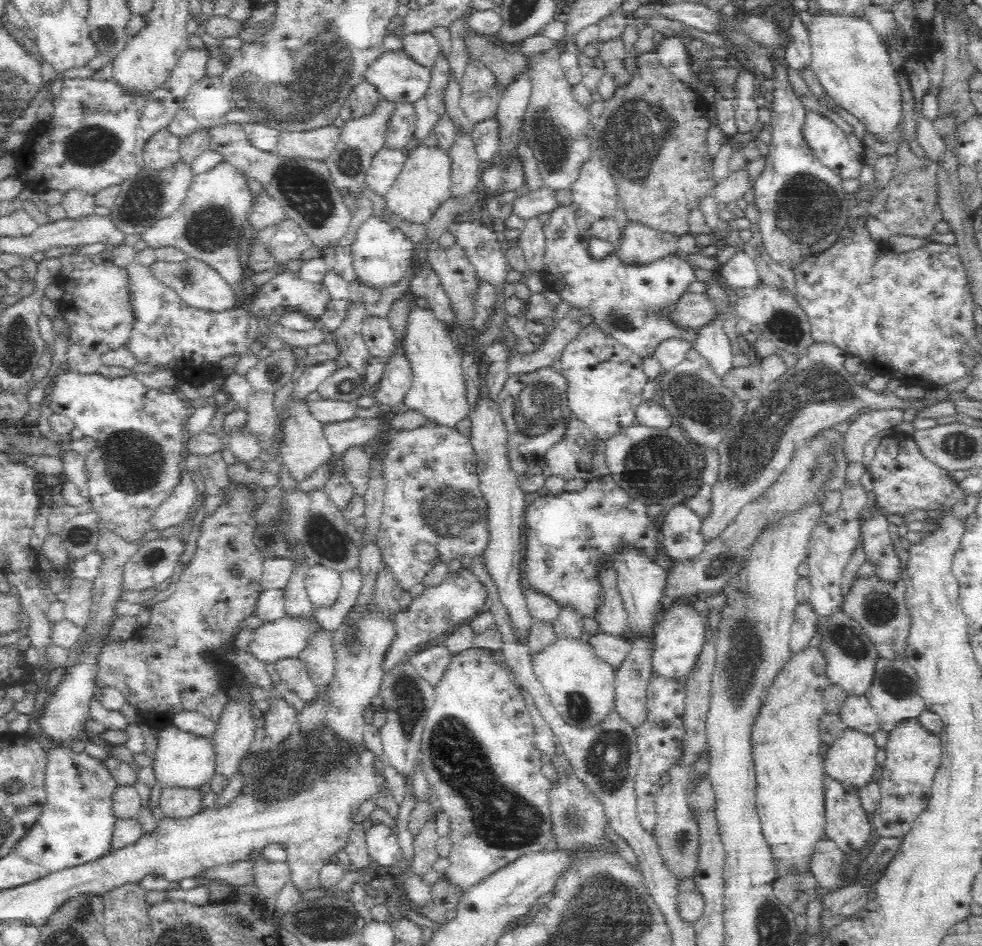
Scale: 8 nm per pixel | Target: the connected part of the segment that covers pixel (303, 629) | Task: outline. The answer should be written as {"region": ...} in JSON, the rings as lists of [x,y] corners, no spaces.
{"region":[[[286,615],[272,622],[261,623],[254,628],[247,651],[265,663],[297,657],[304,648],[308,632],[317,625],[314,618],[309,623],[302,623]]]}

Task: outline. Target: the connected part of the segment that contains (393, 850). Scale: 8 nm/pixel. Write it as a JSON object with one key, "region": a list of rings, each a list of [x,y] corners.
{"region":[[[366,825],[365,830],[366,853],[370,860],[388,867],[401,860],[401,849],[398,846],[396,835],[391,833],[391,828],[384,825]]]}

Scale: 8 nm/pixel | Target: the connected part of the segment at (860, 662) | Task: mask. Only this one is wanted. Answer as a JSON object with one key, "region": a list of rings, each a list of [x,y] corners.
{"region":[[[860,546],[844,569],[840,604],[836,604],[832,608],[832,612],[819,616],[816,630],[814,630],[820,634],[820,644],[816,646],[816,650],[820,651],[820,655],[824,657],[824,668],[829,685],[842,688],[847,695],[853,696],[861,696],[866,693],[872,683],[874,660],[878,658],[876,647],[866,635],[862,625],[855,618],[848,616],[843,607],[852,583],[855,581],[854,576],[864,563],[864,555],[862,555],[862,547]]]}

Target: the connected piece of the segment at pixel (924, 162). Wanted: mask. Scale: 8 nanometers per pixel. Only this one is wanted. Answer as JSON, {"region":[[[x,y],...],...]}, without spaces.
{"region":[[[907,142],[898,145],[897,165],[893,177],[867,208],[867,214],[880,220],[892,235],[928,237],[933,235],[934,226],[941,222],[944,213],[940,209],[939,166],[928,157],[916,157]]]}

